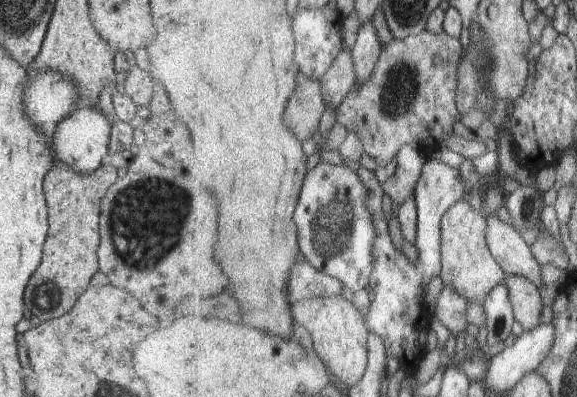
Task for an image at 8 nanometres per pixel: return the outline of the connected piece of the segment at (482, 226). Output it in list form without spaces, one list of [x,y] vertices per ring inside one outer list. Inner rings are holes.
[[[462,200],[443,221],[443,274],[441,275],[445,286],[453,287],[471,303],[485,304],[488,296],[500,285],[506,283],[509,273],[501,266],[497,257],[492,253],[488,237],[489,223],[485,212],[478,211],[470,202]]]

